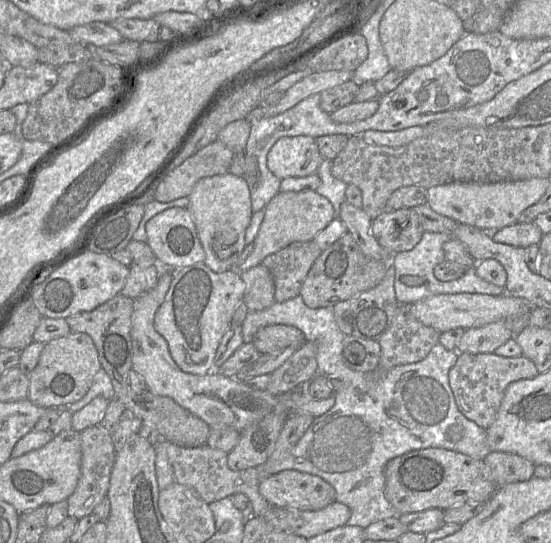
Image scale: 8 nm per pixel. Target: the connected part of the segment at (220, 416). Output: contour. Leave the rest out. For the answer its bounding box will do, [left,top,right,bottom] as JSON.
[131,273,335,432]

